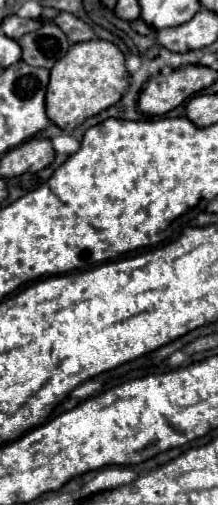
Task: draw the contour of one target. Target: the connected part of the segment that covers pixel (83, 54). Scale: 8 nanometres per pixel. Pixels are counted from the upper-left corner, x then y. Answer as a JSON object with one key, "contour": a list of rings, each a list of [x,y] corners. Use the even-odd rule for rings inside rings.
{"contour":[[[94,38],[72,44],[70,50],[52,66],[46,86],[46,116],[64,132],[72,132],[86,118],[114,106],[130,84],[130,74],[124,66],[122,52],[106,40]]]}

